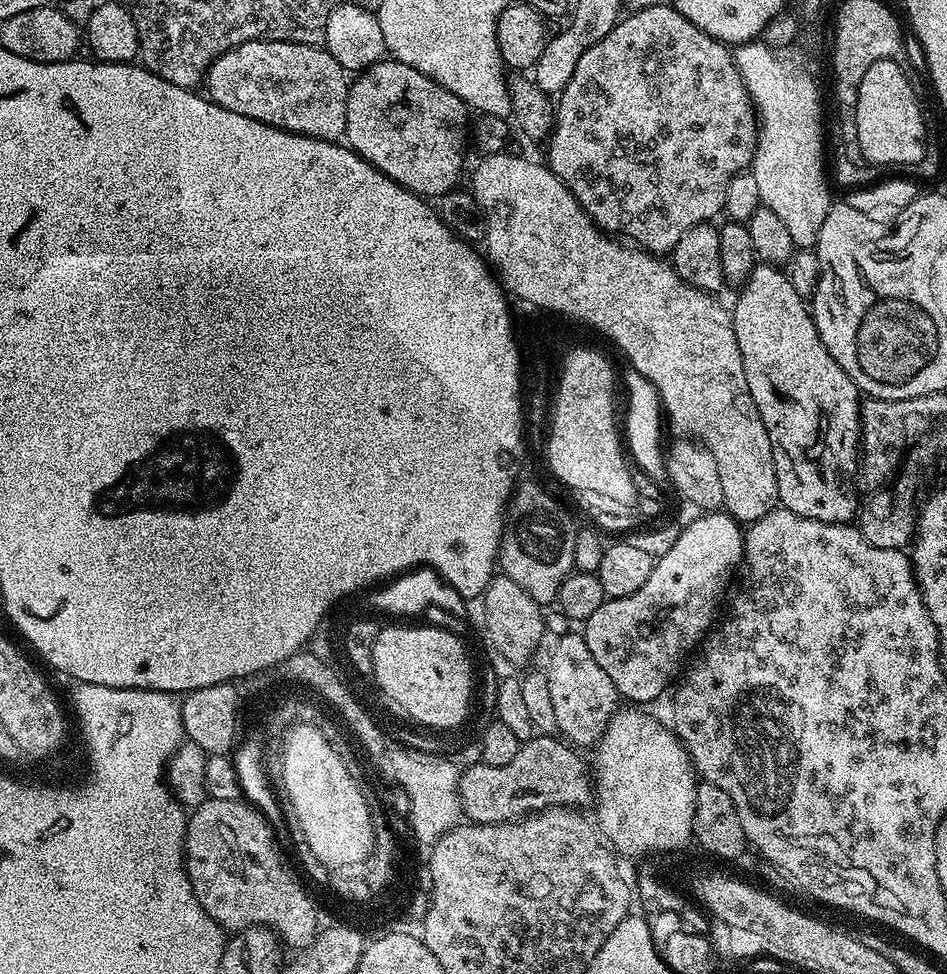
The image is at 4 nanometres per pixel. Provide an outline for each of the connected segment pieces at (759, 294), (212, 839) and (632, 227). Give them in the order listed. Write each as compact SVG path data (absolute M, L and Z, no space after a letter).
M757 263L756 267L752 269L752 273L748 275L747 282L739 289L740 297L736 300L736 305L731 305L730 311L732 313L732 325L734 326L734 338L738 338L738 350L742 354L742 366L746 370L746 386L750 386L750 398L754 398L754 406L758 406L758 414L762 418L762 422L766 426L766 434L770 438L770 446L774 454L774 470L778 478L778 494L780 495L779 503L785 508L789 508L794 514L798 514L802 518L814 518L818 522L830 522L831 524L847 524L857 519L858 513L862 507L862 496L856 493L856 480L858 484L858 477L860 476L860 465L862 463L862 453L860 451L860 406L862 403L862 393L856 387L855 382L850 378L850 374L846 374L846 370L842 370L842 366L838 366L838 362L834 362L834 358L830 354L830 350L826 350L826 346L822 342L822 338L818 334L816 324L812 320L812 314L806 300L798 296L794 286L791 285L791 278L787 271L781 270L779 267L772 267L771 264Z
M209 798L191 809L184 835L188 880L202 910L229 933L272 924L292 943L302 944L312 934L312 909L279 865L268 828L250 810L251 806L243 799Z
M659 2L647 6L646 9L627 13L617 22L614 30L610 30L606 38L602 38L602 42L587 48L582 58L578 58L578 66L574 66L574 78L570 78L570 82L558 96L556 127L546 141L546 163L556 173L556 177L568 187L570 194L578 198L582 210L586 210L588 217L604 232L619 234L625 241L643 248L646 252L668 254L686 230L711 221L716 218L712 216L719 217L723 213L726 186L730 186L730 178L752 167L752 160L756 157L757 135L756 109L742 82L742 74L729 45L698 30L698 26L694 26L685 16L678 14L671 3Z

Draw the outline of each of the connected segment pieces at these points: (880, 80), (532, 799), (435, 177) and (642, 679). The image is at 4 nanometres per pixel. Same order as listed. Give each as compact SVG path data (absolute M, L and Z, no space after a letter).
M892 60L874 62L874 66L862 74L862 84L858 88L857 130L862 154L869 164L894 166L898 160L916 160L916 156L920 156L920 112L916 109L916 100L912 100L912 92L908 92L908 84L904 84L902 70L897 70Z
M536 734L521 743L514 762L506 762L506 766L476 762L473 768L465 767L460 774L460 811L474 824L507 824L544 808L579 809L584 806L580 804L591 805L594 780L579 754L555 735Z
M383 58L360 72L351 81L348 89L348 101L346 102L346 128L344 136L346 137L347 147L358 153L366 162L373 164L382 174L386 174L391 180L396 180L403 188L413 192L415 196L435 198L444 192L453 191L459 185L456 183L459 182L460 171L464 168L464 140L466 144L466 137L470 132L470 116L468 120L468 115L470 115L470 109L468 105L462 102L462 98L450 94L450 90L446 90L441 84L434 82L426 74L406 66L401 60Z
M724 510L719 512L705 512L697 515L696 519L691 520L688 525L684 527L682 534L678 538L678 542L674 542L674 546L670 546L670 550L666 550L666 554L662 554L655 563L653 563L652 569L650 570L650 578L646 578L646 586L642 586L642 590L634 590L634 594L623 596L617 600L611 598L605 599L604 604L598 606L598 610L594 610L594 614L590 614L588 620L583 621L582 635L586 646L590 646L590 654L594 654L594 662L598 662L598 666L602 666L602 670L606 670L606 674L610 674L610 682L614 682L617 692L620 693L625 701L628 700L628 702L636 706L648 706L644 704L650 703L651 700L658 699L659 696L667 690L668 683L670 683L672 679L674 679L673 681L677 679L682 665L695 653L698 645L713 627L714 621L717 619L716 607L720 604L720 595L723 594L724 587L727 586L728 579L732 576L732 568L739 569L743 558L744 532L735 518L728 515L727 511Z

